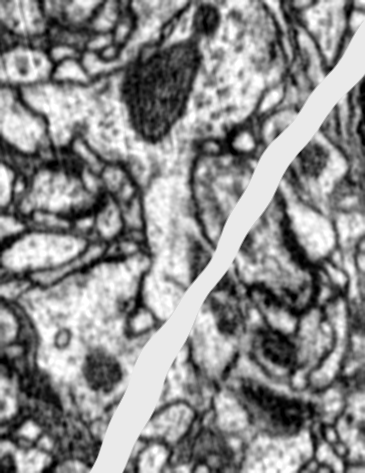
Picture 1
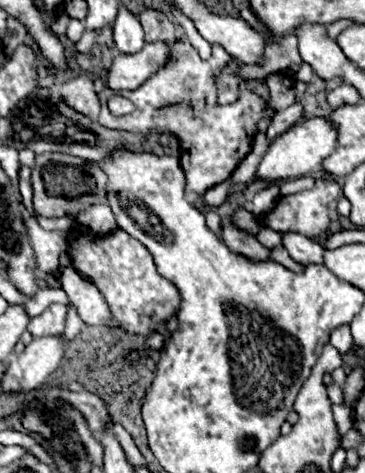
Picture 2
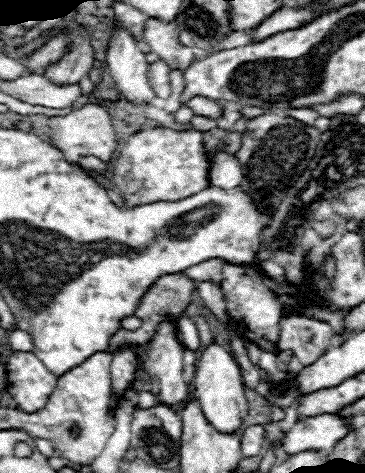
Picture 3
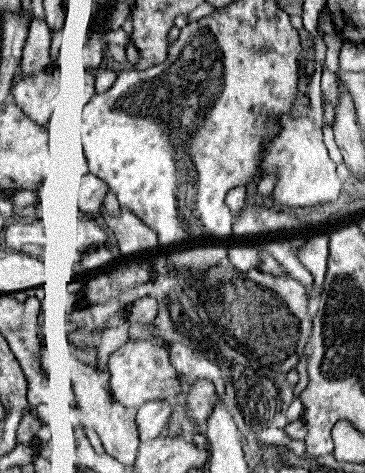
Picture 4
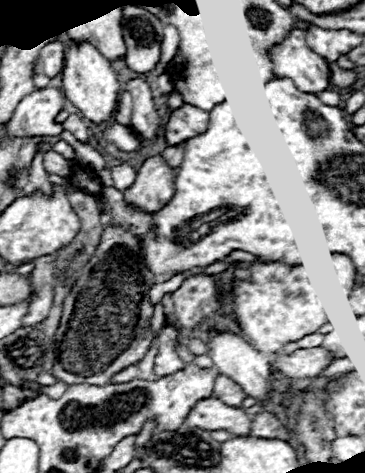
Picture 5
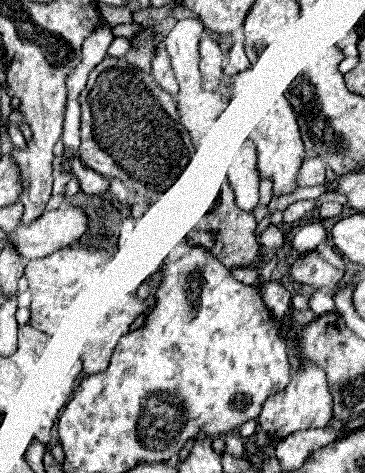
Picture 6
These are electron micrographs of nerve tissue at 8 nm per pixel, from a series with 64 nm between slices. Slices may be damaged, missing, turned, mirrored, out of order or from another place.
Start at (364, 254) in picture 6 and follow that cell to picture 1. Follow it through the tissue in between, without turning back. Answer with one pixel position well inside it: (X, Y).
(35, 250)

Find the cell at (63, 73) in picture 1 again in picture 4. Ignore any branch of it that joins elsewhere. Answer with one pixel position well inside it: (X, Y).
(104, 81)

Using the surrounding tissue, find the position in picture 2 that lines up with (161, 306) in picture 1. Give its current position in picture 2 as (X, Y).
(157, 163)

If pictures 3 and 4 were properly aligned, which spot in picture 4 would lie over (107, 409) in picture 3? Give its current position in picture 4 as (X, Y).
(0, 169)

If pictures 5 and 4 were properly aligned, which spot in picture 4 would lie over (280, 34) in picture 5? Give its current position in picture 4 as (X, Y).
(8, 115)

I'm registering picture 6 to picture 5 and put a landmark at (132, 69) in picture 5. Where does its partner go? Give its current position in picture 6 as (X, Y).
(355, 282)

